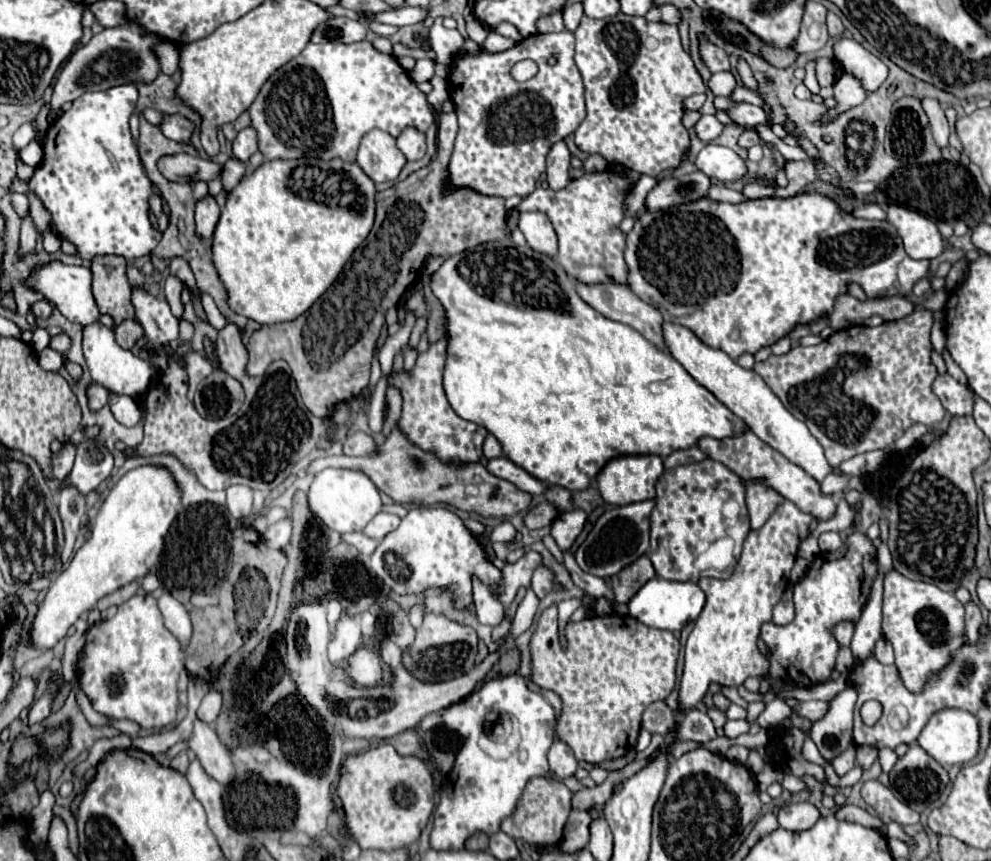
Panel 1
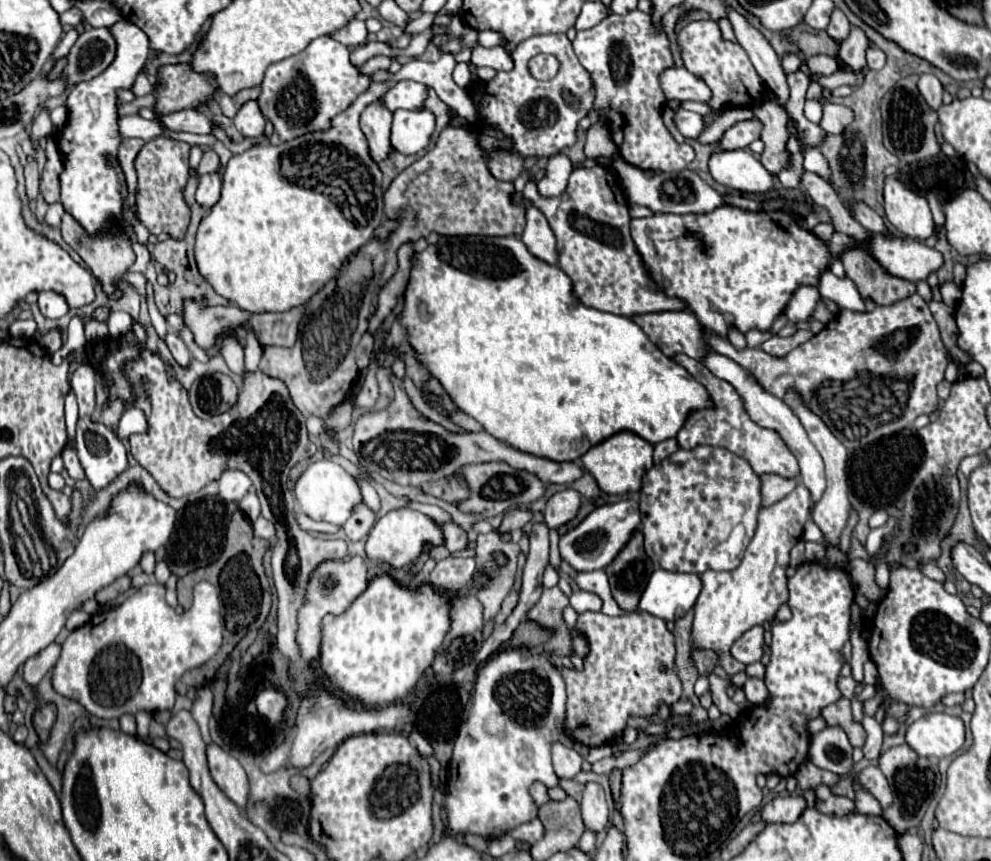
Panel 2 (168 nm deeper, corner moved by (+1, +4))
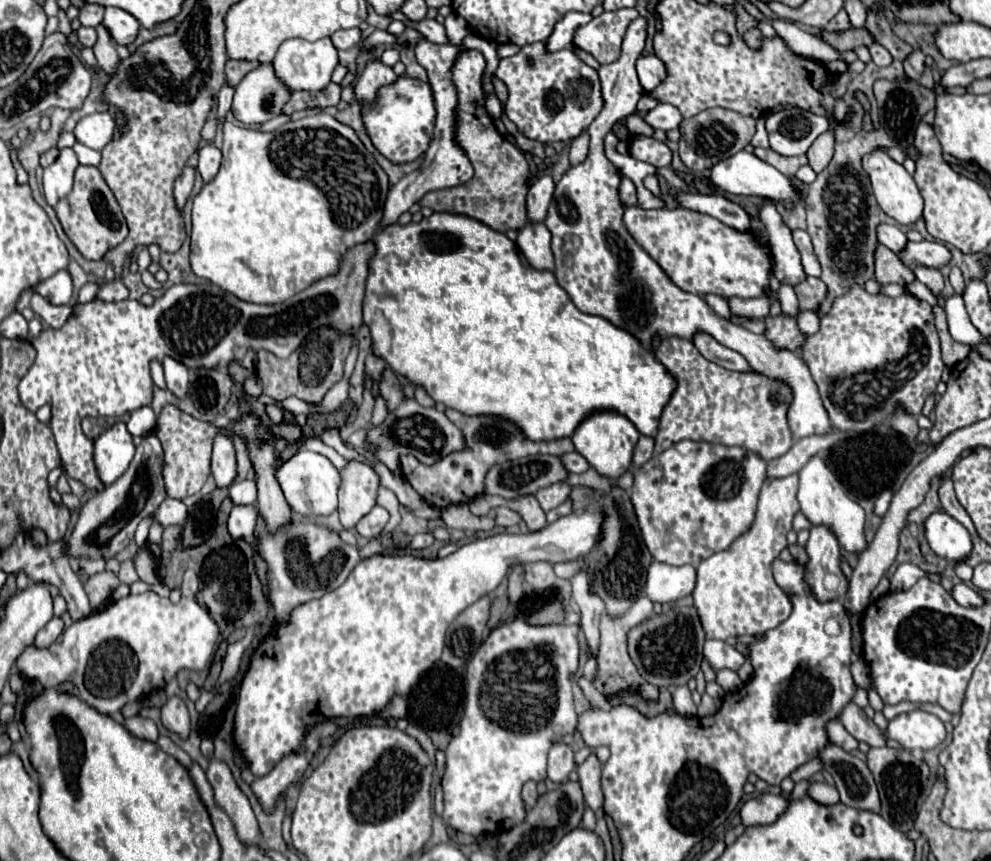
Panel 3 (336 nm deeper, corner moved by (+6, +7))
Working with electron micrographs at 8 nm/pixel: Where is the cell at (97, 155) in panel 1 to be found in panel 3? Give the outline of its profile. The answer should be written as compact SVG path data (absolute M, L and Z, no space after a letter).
M105 8L103 26L111 34L113 42L119 46L129 46L137 38L137 32L141 28L139 22L131 14L119 8Z

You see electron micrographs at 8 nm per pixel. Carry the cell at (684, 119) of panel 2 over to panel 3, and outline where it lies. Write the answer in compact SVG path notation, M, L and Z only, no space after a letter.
M659 104L657 108L649 110L645 114L645 120L653 126L653 128L661 128L661 130L673 130L673 128L679 128L679 124L683 122L683 116L681 112L671 106L671 104Z

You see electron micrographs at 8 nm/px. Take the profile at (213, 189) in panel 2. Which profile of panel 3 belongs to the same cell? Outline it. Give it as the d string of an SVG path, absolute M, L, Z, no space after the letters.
M205 144L199 150L199 166L197 166L205 184L209 184L217 176L219 166L221 166L221 152L213 144Z

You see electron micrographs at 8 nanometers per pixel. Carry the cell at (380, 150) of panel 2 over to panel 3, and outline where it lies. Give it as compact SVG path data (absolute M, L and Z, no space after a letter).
M373 60L365 66L357 86L355 86L355 98L357 98L357 104L375 104L375 92L379 92L379 88L387 86L387 84L393 84L397 80L397 74L381 64L379 60Z

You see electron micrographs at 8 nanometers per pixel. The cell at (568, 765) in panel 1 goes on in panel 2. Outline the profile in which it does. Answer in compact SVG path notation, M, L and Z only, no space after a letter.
M554 743L552 763L554 763L554 771L560 779L572 779L582 769L582 755L578 751L574 751L572 747L566 747L562 743Z

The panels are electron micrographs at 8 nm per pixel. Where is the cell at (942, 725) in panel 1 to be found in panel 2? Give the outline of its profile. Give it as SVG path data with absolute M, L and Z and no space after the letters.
M928 713L908 725L906 743L920 757L950 757L964 745L964 723L946 713Z

